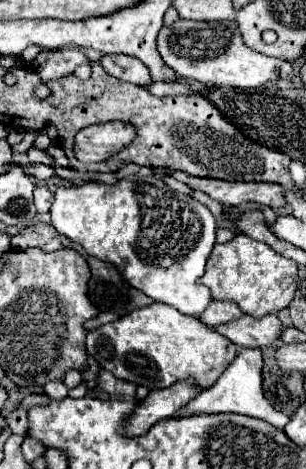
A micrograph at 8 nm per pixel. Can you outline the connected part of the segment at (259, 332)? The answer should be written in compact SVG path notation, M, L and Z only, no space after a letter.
M243 315L231 323L215 327L215 331L225 335L239 347L269 347L273 343L279 343L283 329L285 325L277 315L265 315L263 319Z

